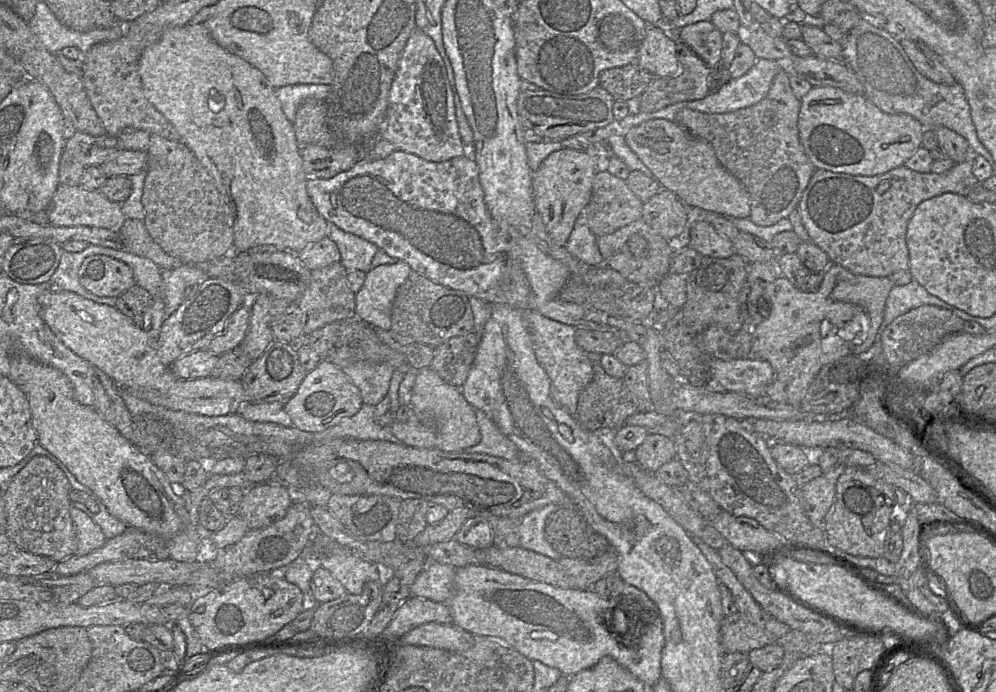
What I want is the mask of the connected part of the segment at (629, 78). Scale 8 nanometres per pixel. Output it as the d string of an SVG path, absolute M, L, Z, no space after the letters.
M632 62L603 70L599 76L599 87L605 89L614 100L627 101L639 97L653 77L636 62Z

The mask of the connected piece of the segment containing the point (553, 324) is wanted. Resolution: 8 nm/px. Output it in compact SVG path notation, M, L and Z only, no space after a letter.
M531 309L523 311L523 318L536 358L550 379L553 400L574 416L579 395L592 379L593 361L600 360L601 355L582 350L575 342L576 328L572 326L549 319Z

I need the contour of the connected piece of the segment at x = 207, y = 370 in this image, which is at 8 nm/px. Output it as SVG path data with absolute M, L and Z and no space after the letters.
M198 350L178 359L171 369L178 379L207 378L215 369L219 357L209 350Z

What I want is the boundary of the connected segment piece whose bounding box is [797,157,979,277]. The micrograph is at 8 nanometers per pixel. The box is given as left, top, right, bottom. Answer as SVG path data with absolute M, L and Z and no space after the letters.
M973 157L955 163L943 173L918 172L904 165L874 176L816 169L802 194L797 209L810 241L827 253L831 263L842 265L855 274L889 277L896 271L909 269L906 230L916 207L922 201L943 193L967 196L978 183L978 179L973 174Z

